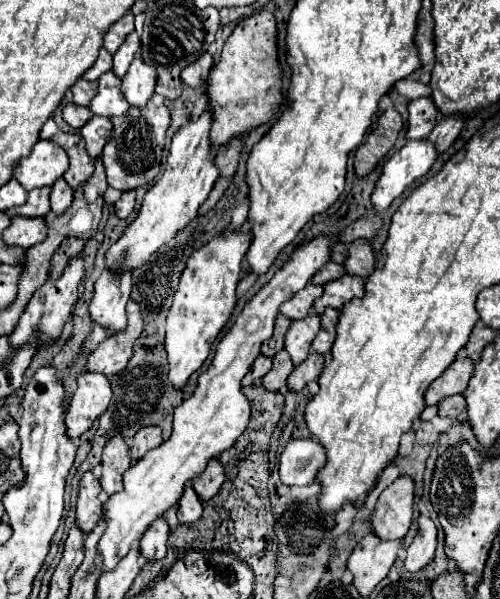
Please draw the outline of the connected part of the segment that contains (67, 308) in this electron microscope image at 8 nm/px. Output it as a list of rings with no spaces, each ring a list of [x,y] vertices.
[[[78,255],[78,257],[72,257],[72,259],[68,261],[68,265],[64,267],[64,273],[62,273],[58,279],[52,279],[52,277],[50,277],[50,279],[32,295],[30,303],[28,303],[26,309],[24,309],[24,315],[20,317],[16,329],[14,329],[12,335],[10,335],[12,345],[16,345],[16,347],[24,345],[24,343],[30,339],[30,335],[34,335],[36,331],[40,333],[38,345],[44,345],[44,343],[50,343],[50,341],[58,339],[60,333],[62,333],[62,327],[64,327],[66,319],[70,317],[72,305],[78,301],[78,285],[80,285],[82,279],[84,279],[84,257]]]

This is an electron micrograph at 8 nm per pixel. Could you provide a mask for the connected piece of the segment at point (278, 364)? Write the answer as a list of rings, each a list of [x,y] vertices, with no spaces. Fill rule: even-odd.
[[[282,349],[282,351],[278,351],[276,353],[276,357],[272,359],[272,369],[270,369],[270,373],[262,379],[262,385],[264,385],[264,389],[268,389],[268,391],[278,391],[278,389],[282,389],[284,385],[286,385],[286,379],[288,379],[288,375],[292,373],[292,369],[294,369],[294,365],[292,365],[292,361],[290,361],[290,355]]]

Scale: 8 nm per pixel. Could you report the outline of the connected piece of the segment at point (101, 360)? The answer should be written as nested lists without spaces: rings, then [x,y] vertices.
[[[128,301],[128,329],[122,333],[116,333],[108,337],[104,343],[100,343],[90,355],[88,355],[88,371],[104,373],[104,375],[116,375],[126,369],[130,357],[132,357],[132,345],[140,337],[144,325],[140,307],[134,301]]]

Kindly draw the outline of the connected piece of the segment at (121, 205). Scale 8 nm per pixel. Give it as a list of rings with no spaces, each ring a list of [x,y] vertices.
[[[148,101],[144,109],[132,109],[130,115],[124,117],[112,117],[112,137],[108,139],[108,145],[104,145],[102,161],[106,167],[108,183],[114,189],[122,191],[122,197],[114,203],[116,215],[120,219],[126,219],[134,209],[134,191],[136,187],[144,187],[148,181],[144,177],[144,171],[154,167],[158,163],[158,157],[162,157],[164,149],[164,135],[170,125],[170,111],[166,105],[156,105],[154,101]]]

